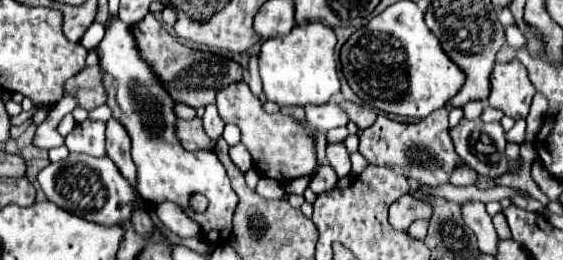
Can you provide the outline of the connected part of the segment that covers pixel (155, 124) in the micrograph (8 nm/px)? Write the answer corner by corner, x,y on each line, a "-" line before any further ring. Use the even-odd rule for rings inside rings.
115,16
105,30
105,38
95,46
95,52
99,56
107,106
111,108
113,118
119,120
131,136
139,194
143,194
149,204
159,204
165,200
179,204
189,214
189,218
201,226
201,232
209,244
227,242
231,236
231,224
239,196
231,188
227,170
215,152
189,152
179,144
175,136
175,122
179,118
173,110
177,102
167,96
167,88
163,88
163,82
159,76
155,76
151,64
139,56
139,46
131,34
131,28
-
193,192
201,192
209,200
209,206
203,214
195,214
189,208
189,196

